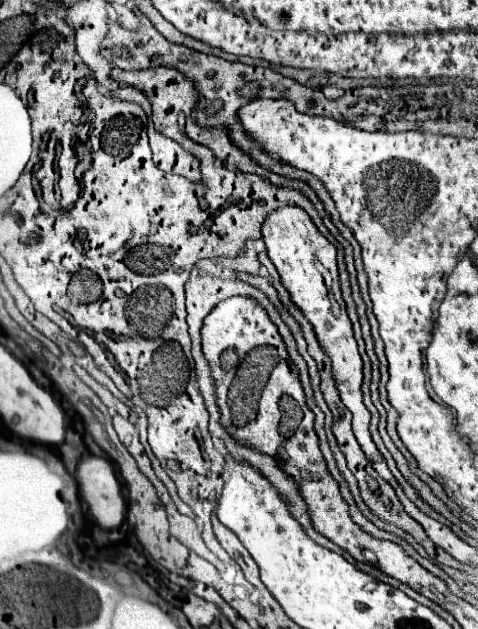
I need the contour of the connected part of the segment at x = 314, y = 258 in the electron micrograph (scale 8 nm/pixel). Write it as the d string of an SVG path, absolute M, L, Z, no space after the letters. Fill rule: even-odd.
M285 205L285 209L275 209L273 213L269 213L269 217L265 217L263 227L263 241L267 245L267 255L273 261L273 265L277 267L283 285L289 289L291 299L295 305L299 305L299 309L305 313L305 317L311 321L311 325L315 327L317 339L323 345L323 349L329 353L331 361L333 361L333 375L341 393L341 401L345 403L345 407L353 413L353 433L363 449L363 453L367 455L367 459L373 463L375 471L395 489L399 501L403 503L405 511L419 521L419 525L425 529L425 533L429 535L429 539L443 547L447 553L451 553L455 559L459 559L459 537L453 535L453 531L427 517L423 511L419 511L403 493L403 489L399 487L397 479L393 477L393 473L387 469L383 455L377 451L371 433L369 433L369 421L371 421L371 413L363 403L363 391L361 391L361 383L363 383L363 363L357 351L357 343L353 337L353 329L351 329L351 321L347 317L347 311L343 307L343 297L341 297L341 287L339 287L339 273L337 273L337 251L335 245L331 241L327 241L319 229L315 227L315 223L311 221L311 217L303 211L297 209L297 205ZM335 303L339 303L339 311L335 309Z

